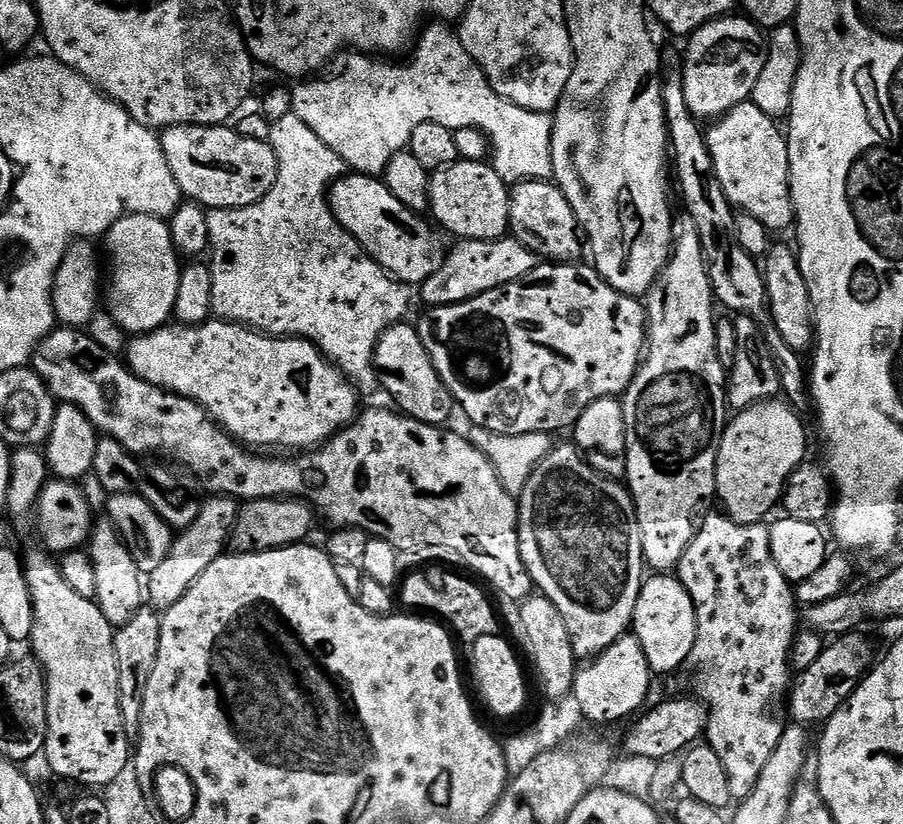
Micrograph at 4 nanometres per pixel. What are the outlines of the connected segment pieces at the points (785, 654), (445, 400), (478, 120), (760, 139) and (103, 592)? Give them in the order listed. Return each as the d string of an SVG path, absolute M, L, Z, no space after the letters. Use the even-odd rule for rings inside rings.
M708 514L703 517L696 537L690 542L686 554L682 554L678 565L678 579L684 583L686 590L696 606L698 630L696 631L696 641L694 642L694 650L690 657L690 664L691 667L696 667L696 672L700 675L701 694L699 693L699 695L702 697L703 703L709 711L706 744L707 747L716 751L718 758L722 758L722 766L726 766L728 777L730 778L730 790L737 801L744 800L751 795L758 782L758 778L762 774L762 770L766 770L766 766L770 762L770 754L774 754L774 750L778 746L782 734L786 731L786 724L783 724L778 717L772 715L776 712L776 704L782 703L783 700L785 703L786 697L789 695L794 683L792 650L798 637L796 623L799 625L802 620L801 613L798 611L798 601L793 585L784 577L782 570L778 570L778 566L772 557L770 536L771 531L767 523L739 524L737 520L733 520L727 514L721 514L721 516L711 516L711 514Z
M401 322L390 326L382 334L376 347L376 367L382 388L397 400L399 411L424 424L447 425L452 416L454 397L448 384L440 376L422 342L415 323Z
M444 22L429 23L427 27L423 29L418 43L411 49L411 52L413 51L412 61L410 61L409 64L396 65L392 64L396 62L388 58L373 58L371 55L362 52L355 50L349 51L347 55L335 65L337 68L333 76L328 76L325 80L316 80L320 78L308 78L303 82L297 83L300 85L295 85L295 87L292 88L292 115L302 118L302 122L306 122L306 126L310 126L310 130L314 130L314 134L318 134L318 136L344 160L345 165L347 165L353 173L362 176L383 177L386 166L390 166L390 158L394 158L394 154L405 151L405 149L409 147L411 139L414 138L416 127L421 126L422 123L440 123L442 126L451 129L454 133L458 130L466 130L467 128L479 128L480 131L487 136L494 156L496 152L494 164L505 184L515 186L519 184L521 180L552 180L556 175L555 166L553 164L553 136L555 134L553 117L547 112L531 112L530 110L526 110L522 106L510 102L502 94L498 94L498 90L494 90L494 86L488 81L486 74L478 66L478 62L474 62L474 58L466 50L466 46L462 41L460 41L459 35L457 35L453 29L451 32L448 28L451 27Z
M749 102L739 104L723 118L717 119L711 125L713 128L708 128L706 132L709 152L713 156L713 166L726 198L734 209L739 210L743 215L758 218L758 222L762 222L762 226L770 230L791 229L794 224L792 182L788 179L790 174L788 142L782 128L776 124L779 123L773 117L767 116L757 104Z
M108 518L97 519L92 525L92 534L86 545L88 556L94 562L98 594L96 605L102 610L106 622L110 622L113 629L126 626L138 610L146 604L146 576L138 570L138 562L134 562L134 554L130 550L120 531Z

